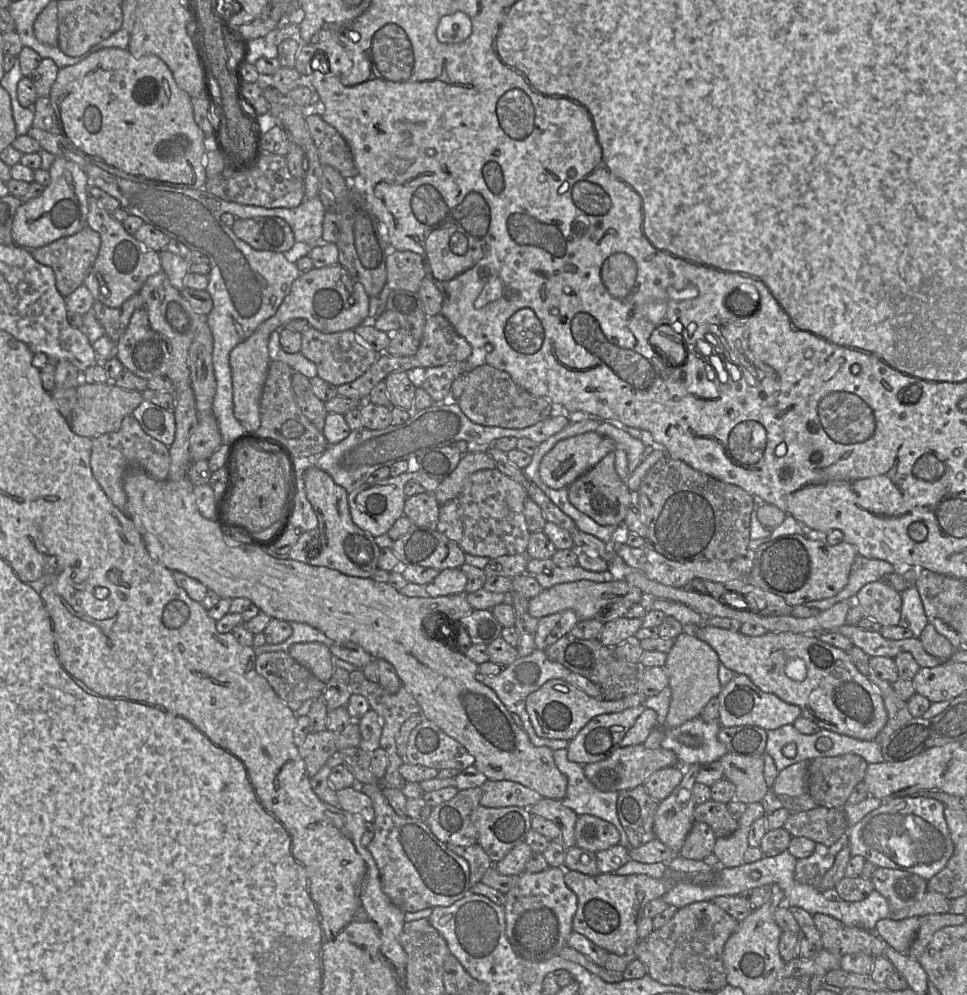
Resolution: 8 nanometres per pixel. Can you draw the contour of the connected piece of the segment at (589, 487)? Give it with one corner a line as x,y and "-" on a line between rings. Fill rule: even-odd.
610,451
596,465
571,483
567,489
571,504
599,525
618,527
623,525
630,502
630,490
616,472
614,451

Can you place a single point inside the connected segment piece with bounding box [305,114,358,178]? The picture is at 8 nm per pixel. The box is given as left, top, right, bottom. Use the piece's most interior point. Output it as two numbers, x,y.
333,150

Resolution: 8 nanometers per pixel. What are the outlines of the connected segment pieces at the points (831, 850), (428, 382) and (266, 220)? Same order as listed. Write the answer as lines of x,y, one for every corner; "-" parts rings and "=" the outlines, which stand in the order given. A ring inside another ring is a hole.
841,838
831,846
816,843
812,855
798,859
795,870
796,881
818,887
822,877
833,866
841,849
-
804,867
807,867
807,875
=
467,361
425,368
422,388
432,397
434,402
443,402
451,390
454,379
467,372
=
262,217
255,220
266,244
266,250
285,253
294,245
295,238
288,223
278,217

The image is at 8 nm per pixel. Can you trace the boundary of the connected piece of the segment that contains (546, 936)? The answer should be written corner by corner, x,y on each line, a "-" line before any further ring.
549,867
538,873
523,873
516,876
515,884
505,894
506,933
513,949
517,949
525,960
546,961
559,956
559,951
567,946
573,932
572,921
578,898
566,885
564,875
563,867

